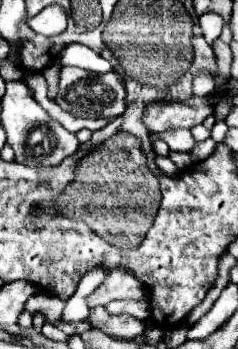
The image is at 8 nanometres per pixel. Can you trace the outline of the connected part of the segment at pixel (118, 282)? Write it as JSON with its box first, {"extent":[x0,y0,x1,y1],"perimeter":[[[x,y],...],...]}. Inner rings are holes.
{"extent":[87,268,145,306],"perimeter":[[[115,268],[107,274],[101,286],[97,286],[89,296],[87,304],[93,306],[107,306],[113,300],[145,300],[145,286],[137,282],[133,274],[123,268]]]}

